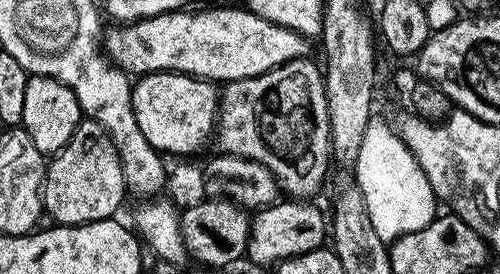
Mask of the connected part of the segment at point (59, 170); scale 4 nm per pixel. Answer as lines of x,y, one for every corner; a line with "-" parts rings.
90,119
80,120
79,126
73,131
73,135
69,139
69,143
65,143
65,147
59,150
46,162
45,172
43,175
43,212
48,213
55,220
57,225
84,225
85,223
93,223
94,221
106,221
114,218
115,213
123,205
123,197
125,198
125,186
123,184
123,164
121,159
117,155
117,147
113,143
113,139
105,130
101,127
101,123

